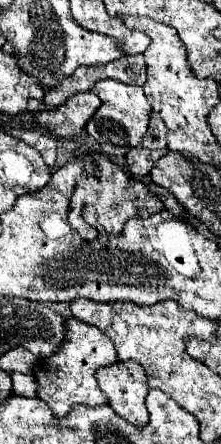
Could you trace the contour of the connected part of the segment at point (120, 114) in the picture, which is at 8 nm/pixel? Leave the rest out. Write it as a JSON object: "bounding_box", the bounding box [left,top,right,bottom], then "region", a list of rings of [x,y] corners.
{"bounding_box":[86,79,150,157],"region":[[[102,79],[96,81],[92,87],[92,93],[96,93],[102,101],[98,111],[92,115],[92,119],[86,125],[86,131],[90,137],[94,137],[102,149],[104,155],[108,157],[124,157],[130,149],[138,147],[142,141],[146,127],[148,127],[148,117],[150,117],[150,103],[144,97],[142,87],[138,85],[126,85],[114,79]]]}

